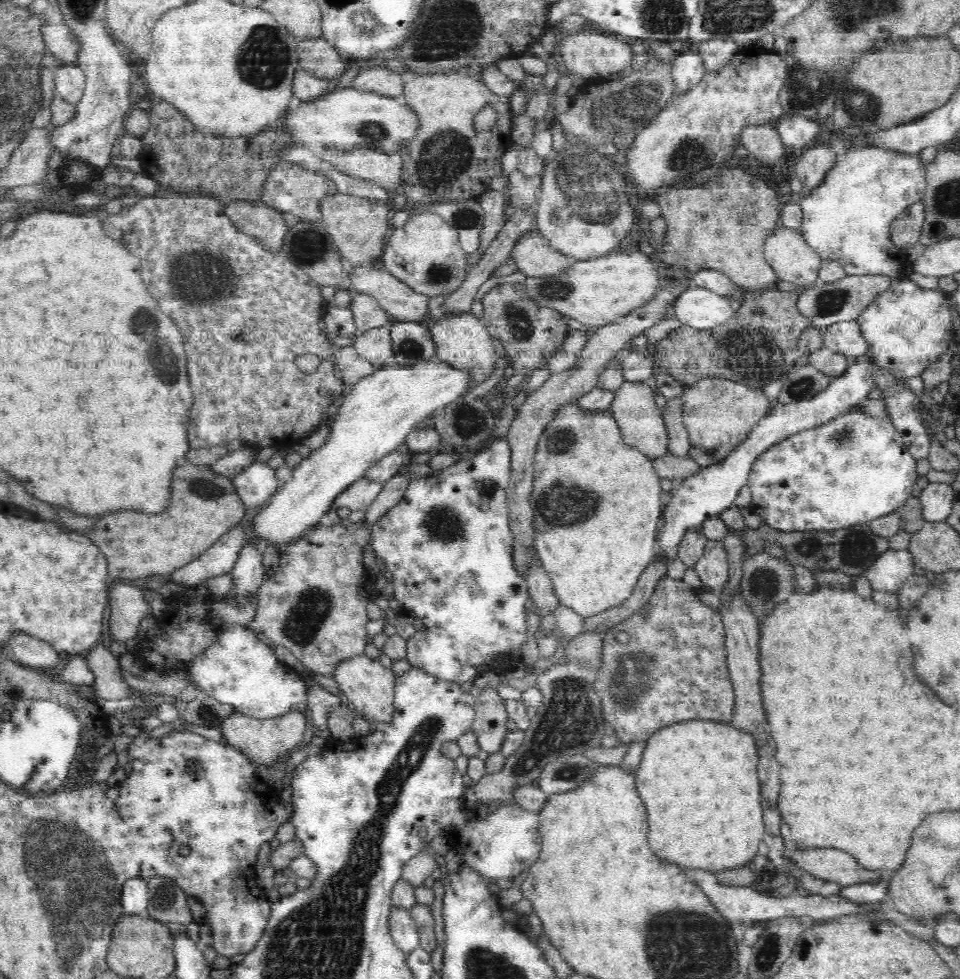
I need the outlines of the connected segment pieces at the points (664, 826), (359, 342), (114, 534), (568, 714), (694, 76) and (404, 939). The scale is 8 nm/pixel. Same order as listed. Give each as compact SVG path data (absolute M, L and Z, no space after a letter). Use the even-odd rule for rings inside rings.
M694 719L671 724L653 735L645 742L640 766L634 775L646 807L648 842L654 855L684 870L704 869L714 874L747 866L756 856L765 828L756 774L758 750L752 734L731 723Z
M388 326L355 334L353 347L360 357L377 368L393 362L392 339Z
M183 461L173 472L172 498L168 507L160 514L156 516L138 512L106 514L96 522L92 530L86 532L85 536L106 554L108 585L116 580L130 582L132 579L145 576L168 577L180 566L186 566L196 560L222 536L250 516L247 507L238 497L232 480L217 474L210 466ZM152 528L156 536L152 536ZM166 534L176 536L176 540L168 542L170 536Z
M588 630L573 638L563 648L564 660L538 674L535 685L542 692L543 700L528 728L524 730L524 743L512 756L505 758L505 764L499 772L486 773L473 785L478 803L514 805L516 799L512 792L516 788L534 784L546 764L564 761L574 754L601 747L606 722L601 699L593 686L597 681L597 672L600 672L605 632L606 630Z
M691 45L686 51L676 55L672 60L672 78L676 91L674 95L685 94L693 86L696 86L704 76L704 62L698 50Z
M393 907L388 920L392 939L399 950L412 953L421 946L417 922L409 910Z

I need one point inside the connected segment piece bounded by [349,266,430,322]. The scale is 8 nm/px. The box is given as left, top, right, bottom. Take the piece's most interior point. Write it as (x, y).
(394, 296)

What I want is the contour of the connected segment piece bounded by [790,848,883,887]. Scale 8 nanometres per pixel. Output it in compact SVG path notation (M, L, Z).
M822 848L822 850L794 850L790 857L796 866L812 876L837 882L842 887L864 882L878 882L883 874L879 871L868 870L858 864L854 856L836 848Z

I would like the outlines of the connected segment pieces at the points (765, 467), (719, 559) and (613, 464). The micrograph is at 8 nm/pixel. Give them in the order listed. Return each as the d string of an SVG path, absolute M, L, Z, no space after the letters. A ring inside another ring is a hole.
M858 409L791 434L770 445L757 458L748 480L752 510L762 516L763 523L783 532L838 530L878 519L879 516L895 512L912 498L914 484L919 477L917 461L889 419L873 417Z
M708 539L703 555L694 568L702 584L709 586L712 593L720 596L729 577L729 566L723 541Z
M572 401L558 407L554 418L540 435L533 468L534 483L530 507L535 531L534 546L537 558L551 578L559 604L574 610L584 618L624 604L633 594L640 575L659 550L656 540L662 524L660 516L664 507L664 492L661 488L661 477L655 472L652 460L644 452L628 446L623 441L612 411L588 411Z

